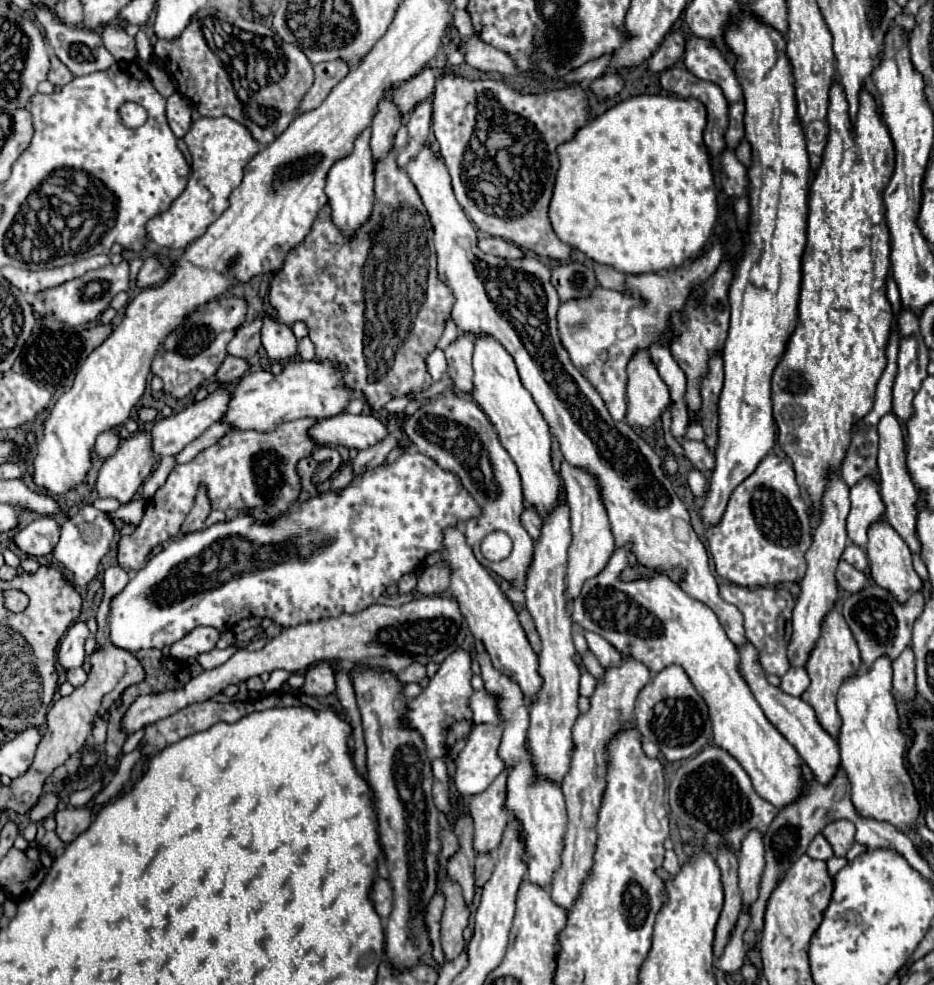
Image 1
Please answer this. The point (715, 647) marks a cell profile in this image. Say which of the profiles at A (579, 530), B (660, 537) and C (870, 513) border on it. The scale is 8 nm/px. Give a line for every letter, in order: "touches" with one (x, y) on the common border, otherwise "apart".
A: touches (595, 575)
B: touches (712, 611)
C: apart

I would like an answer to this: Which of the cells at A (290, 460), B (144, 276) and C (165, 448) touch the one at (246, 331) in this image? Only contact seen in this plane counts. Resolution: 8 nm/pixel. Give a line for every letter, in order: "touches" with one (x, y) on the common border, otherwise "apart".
A: apart
B: apart
C: apart

